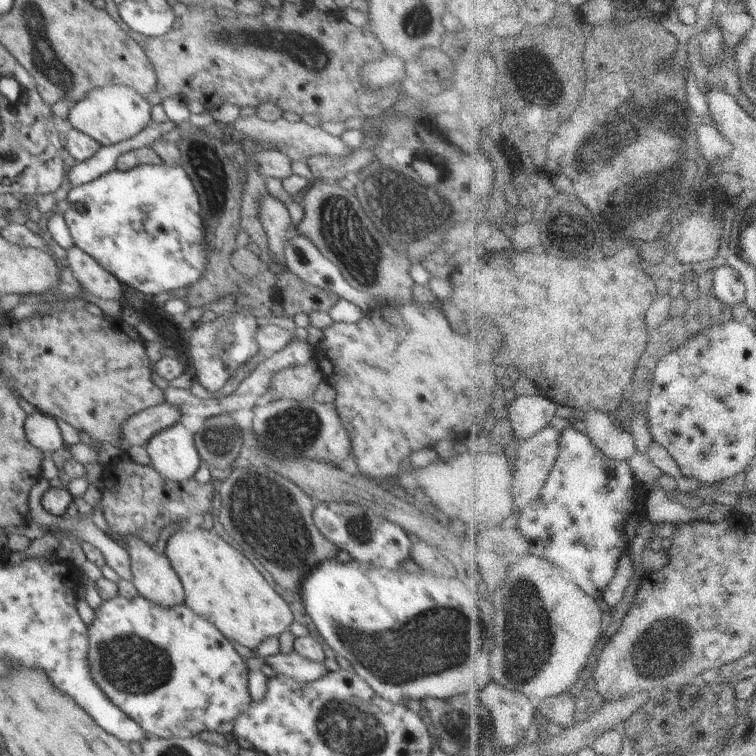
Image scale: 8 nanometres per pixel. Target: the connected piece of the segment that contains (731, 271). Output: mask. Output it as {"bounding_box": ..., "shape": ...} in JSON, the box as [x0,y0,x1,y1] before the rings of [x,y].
{"bounding_box":[714,264,747,306],"shape":[[[728,264],[715,272],[714,292],[718,298],[730,306],[747,302],[747,282],[740,270]]]}

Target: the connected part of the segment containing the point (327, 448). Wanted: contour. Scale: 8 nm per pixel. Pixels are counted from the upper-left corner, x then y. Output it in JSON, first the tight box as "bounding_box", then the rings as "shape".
{"bounding_box":[252,398,351,466],"shape":[[[282,398],[253,408],[252,432],[258,444],[276,456],[310,458],[340,466],[351,454],[351,442],[336,412],[335,402],[318,403],[313,398],[303,401]]]}

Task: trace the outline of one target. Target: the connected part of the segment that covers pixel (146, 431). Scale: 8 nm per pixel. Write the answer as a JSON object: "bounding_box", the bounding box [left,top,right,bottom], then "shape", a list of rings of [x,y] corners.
{"bounding_box":[120,403,182,451],"shape":[[[162,403],[127,418],[120,430],[120,442],[124,442],[123,451],[132,446],[145,446],[152,436],[178,424],[181,417],[182,410],[178,406]]]}

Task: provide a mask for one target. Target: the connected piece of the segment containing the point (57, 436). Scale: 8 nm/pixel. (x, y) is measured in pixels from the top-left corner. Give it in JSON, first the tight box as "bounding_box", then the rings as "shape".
{"bounding_box":[24,411,66,453],"shape":[[[35,411],[31,416],[27,416],[24,430],[28,442],[37,449],[52,453],[66,447],[64,436],[56,424],[56,419],[45,412]]]}

